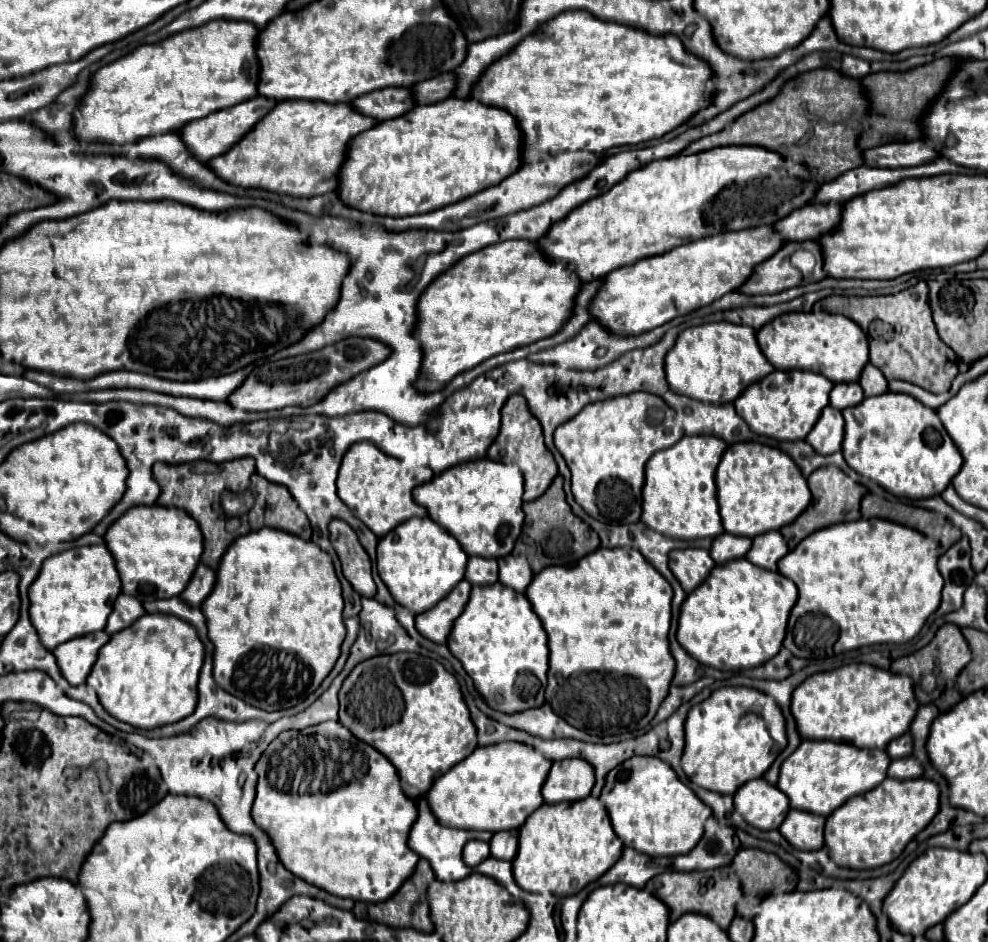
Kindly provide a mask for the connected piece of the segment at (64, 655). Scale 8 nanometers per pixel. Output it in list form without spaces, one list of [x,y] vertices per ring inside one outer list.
[[[97,631],[97,633],[71,639],[69,643],[63,643],[61,647],[57,647],[53,655],[57,659],[57,667],[61,675],[65,675],[65,679],[71,685],[85,683],[93,663],[97,661],[99,649],[107,641],[109,641],[109,635],[105,631]]]

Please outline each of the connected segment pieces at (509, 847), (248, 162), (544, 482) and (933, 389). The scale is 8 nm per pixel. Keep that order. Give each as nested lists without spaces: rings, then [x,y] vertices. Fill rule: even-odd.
[[[497,831],[497,835],[491,837],[491,857],[511,861],[517,853],[517,831]]]
[[[279,101],[243,139],[239,139],[227,153],[213,157],[209,167],[225,179],[225,183],[233,183],[235,187],[245,189],[265,189],[279,195],[291,197],[313,197],[329,193],[337,187],[337,171],[345,157],[347,141],[359,135],[365,129],[371,129],[377,121],[369,119],[353,109],[347,103],[307,103],[307,101]]]
[[[511,395],[507,403],[501,409],[501,431],[493,445],[489,447],[489,459],[499,459],[505,463],[515,463],[523,477],[525,477],[525,493],[523,501],[533,501],[545,493],[545,489],[551,485],[551,481],[557,475],[557,465],[553,461],[553,455],[543,445],[543,431],[539,421],[531,415],[527,401],[523,395]],[[495,451],[499,451],[499,457],[495,457]],[[505,453],[505,457],[503,457]]]
[[[919,281],[915,287],[905,289],[897,295],[885,297],[827,297],[823,303],[829,313],[841,313],[853,319],[869,337],[869,361],[881,369],[887,381],[901,379],[915,383],[929,393],[945,393],[951,387],[951,381],[959,373],[957,355],[947,347],[933,325],[927,285]]]

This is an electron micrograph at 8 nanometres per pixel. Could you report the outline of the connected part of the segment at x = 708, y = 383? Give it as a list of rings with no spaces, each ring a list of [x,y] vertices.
[[[727,321],[685,329],[665,357],[669,387],[679,395],[707,403],[733,403],[737,395],[749,387],[749,383],[763,379],[769,371],[775,369],[761,353],[755,339],[755,329]]]

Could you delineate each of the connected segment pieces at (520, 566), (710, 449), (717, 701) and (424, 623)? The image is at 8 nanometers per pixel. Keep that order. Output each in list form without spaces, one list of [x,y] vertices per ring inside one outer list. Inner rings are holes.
[[[505,555],[497,559],[499,563],[499,583],[505,583],[505,587],[513,591],[525,593],[527,585],[533,579],[533,571],[527,563],[525,555]]]
[[[713,435],[683,437],[673,447],[655,453],[645,465],[641,521],[653,531],[671,539],[717,537],[723,531],[717,495],[715,469],[727,443]]]
[[[723,687],[713,691],[699,705],[691,707],[685,719],[685,755],[681,767],[687,779],[697,783],[699,787],[721,795],[733,795],[743,783],[759,779],[775,761],[775,757],[785,749],[785,745],[785,719],[781,709],[769,695],[749,687]]]
[[[465,579],[457,583],[457,587],[445,599],[441,599],[441,603],[415,617],[417,631],[433,643],[445,643],[453,621],[461,615],[465,603],[469,601],[469,591],[471,585]]]

